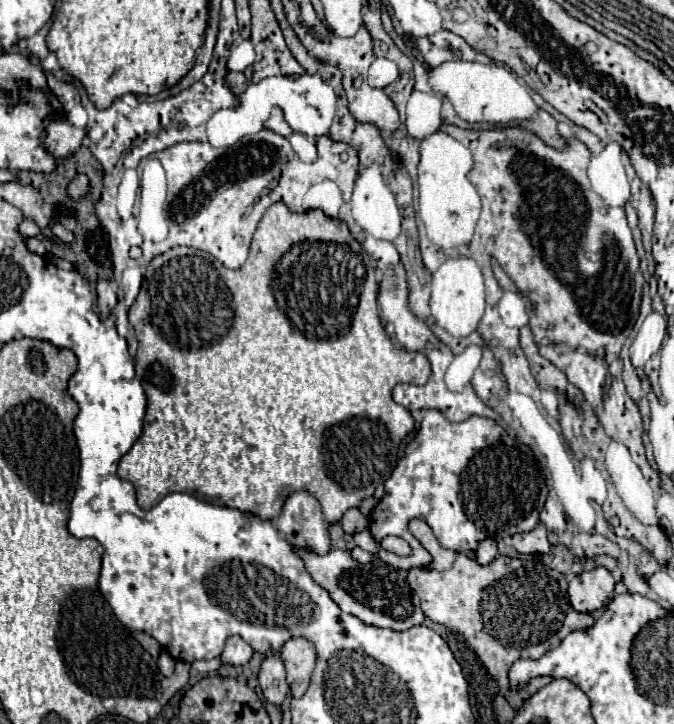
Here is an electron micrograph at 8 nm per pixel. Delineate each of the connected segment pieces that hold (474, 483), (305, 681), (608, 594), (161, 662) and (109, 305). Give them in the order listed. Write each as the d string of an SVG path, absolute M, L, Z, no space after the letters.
M421 410L423 422L417 436L407 444L405 456L399 460L393 474L385 480L385 496L373 508L369 516L369 530L379 544L385 536L399 536L409 542L413 554L397 556L379 546L379 558L395 568L409 570L415 566L429 566L431 554L421 546L419 540L407 530L409 520L421 518L425 520L441 546L465 552L475 550L477 544L485 538L509 538L517 532L529 532L539 524L541 508L547 498L547 484L541 472L539 462L535 460L529 446L511 438L495 420L483 416L471 416L463 422L449 422L437 410Z
M291 638L285 642L281 650L281 658L285 662L287 682L291 686L293 698L303 696L311 682L311 674L317 660L317 650L305 638Z
M597 566L569 580L569 602L577 612L595 612L613 598L615 580L611 572Z
M163 650L161 656L159 656L159 660L157 660L157 666L159 666L159 670L161 670L163 676L171 676L173 668L175 668L175 660Z
M99 280L97 282L97 304L99 304L99 312L101 316L107 316L111 314L113 306L117 304L117 296L115 296L115 290L113 290L113 284L109 280Z

